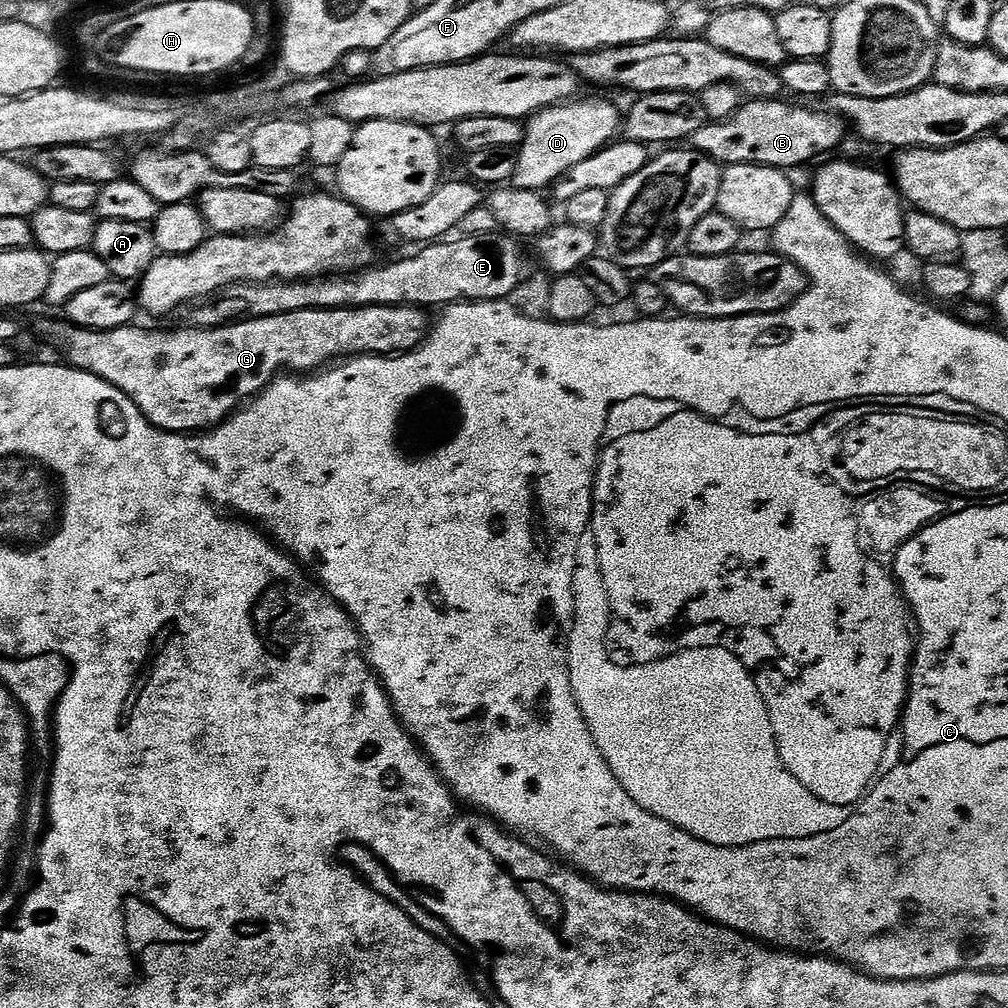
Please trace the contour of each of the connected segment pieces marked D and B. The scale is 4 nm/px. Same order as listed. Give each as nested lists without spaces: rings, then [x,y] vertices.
[[[576,98],[566,104],[543,108],[527,121],[524,140],[517,151],[515,187],[526,190],[548,190],[578,162],[586,162],[594,154],[617,139],[622,128],[622,112],[608,100]]]
[[[787,99],[778,100],[748,100],[741,103],[739,110],[728,120],[714,120],[701,124],[700,129],[690,138],[690,144],[695,151],[709,156],[715,164],[727,166],[730,164],[765,164],[771,168],[793,170],[799,164],[820,156],[823,152],[832,152],[844,140],[846,125],[839,116],[830,112],[817,110],[811,112],[808,108],[795,108],[787,104]]]

